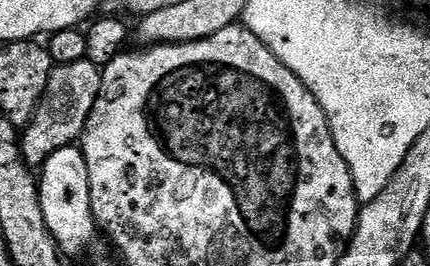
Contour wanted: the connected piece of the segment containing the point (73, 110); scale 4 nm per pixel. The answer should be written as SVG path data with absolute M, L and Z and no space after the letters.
M88 59L52 67L47 89L39 99L39 107L21 132L23 161L31 169L38 169L57 150L72 147L82 137L89 114L93 110L93 102L97 102L102 81L100 65Z

